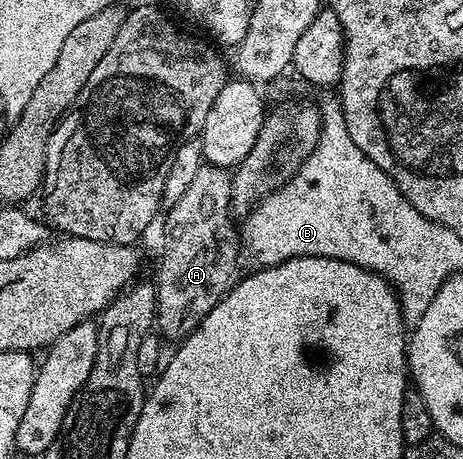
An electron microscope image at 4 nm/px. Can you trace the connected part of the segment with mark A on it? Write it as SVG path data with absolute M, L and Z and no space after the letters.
M203 164L184 196L165 211L166 243L162 246L162 267L156 277L156 330L163 339L191 333L234 285L240 234L234 231L230 219L233 202L231 171Z

